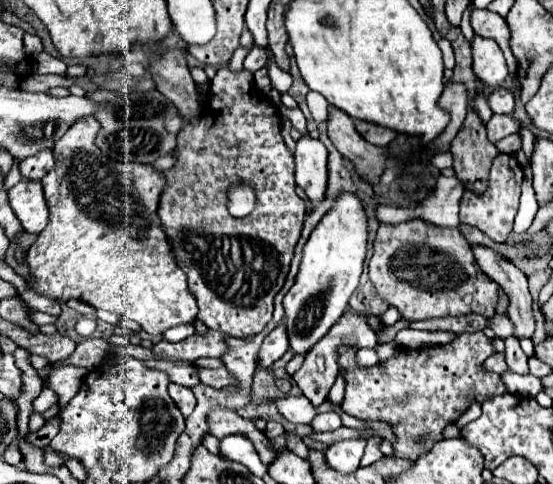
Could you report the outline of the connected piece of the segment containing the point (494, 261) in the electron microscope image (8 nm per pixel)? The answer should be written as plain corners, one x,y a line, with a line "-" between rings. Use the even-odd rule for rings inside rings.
471,246
475,252
475,260
485,274
489,274
509,296
509,318
515,326
517,336
533,336
535,332
535,318
531,308
531,294
527,290
525,274
515,268
513,262
505,260
491,248
485,246

